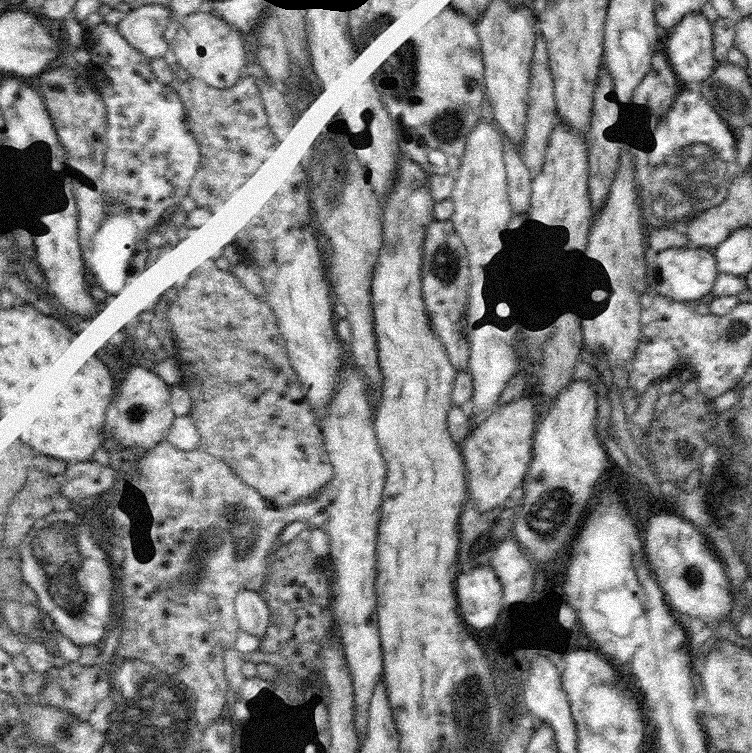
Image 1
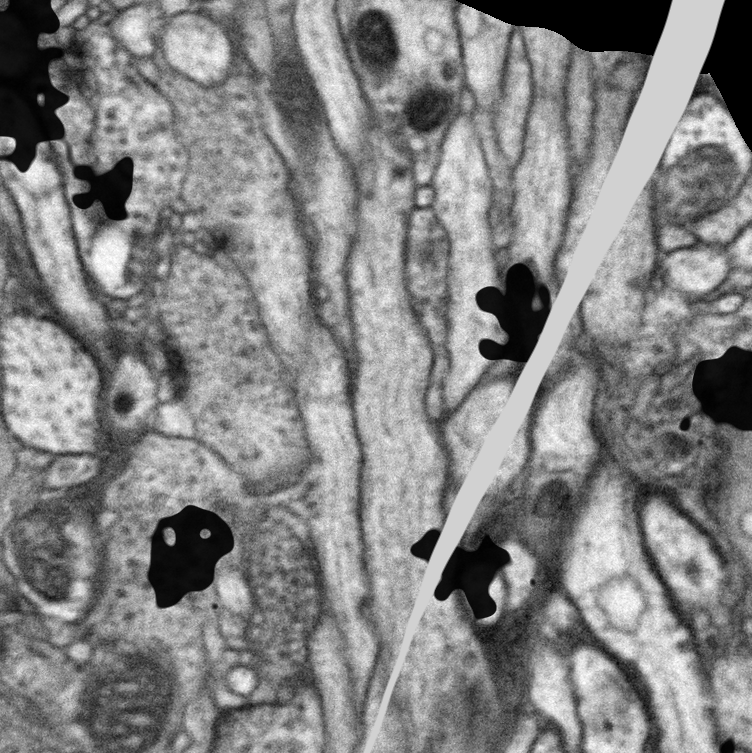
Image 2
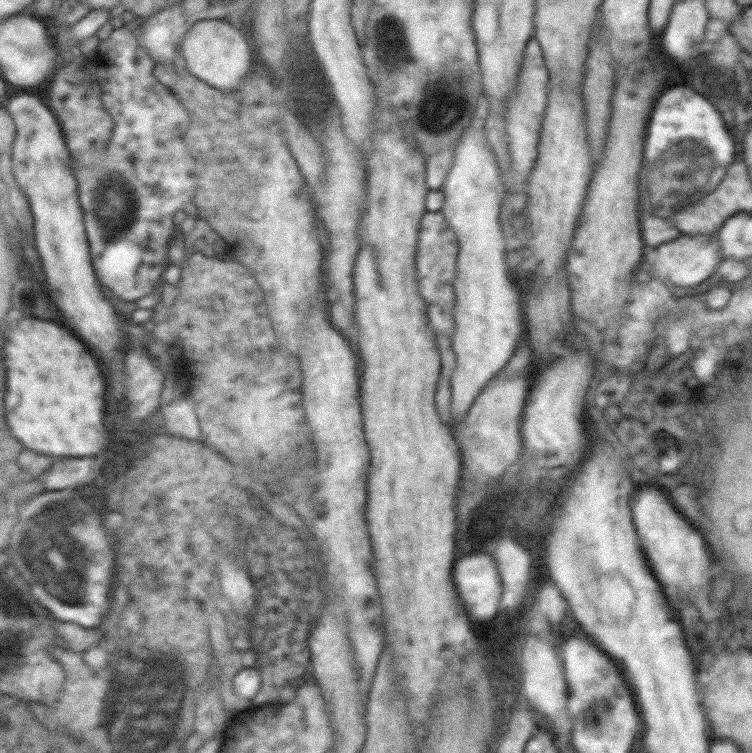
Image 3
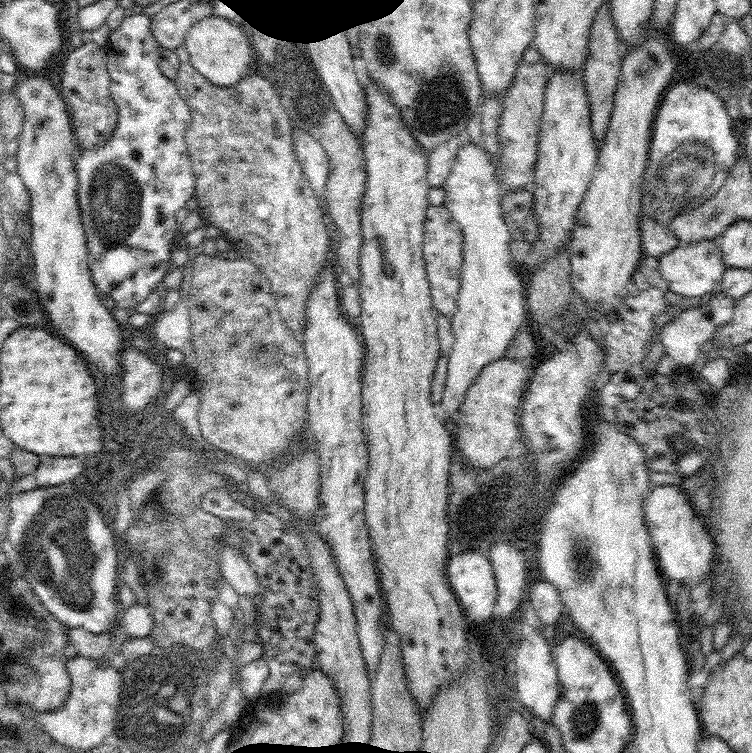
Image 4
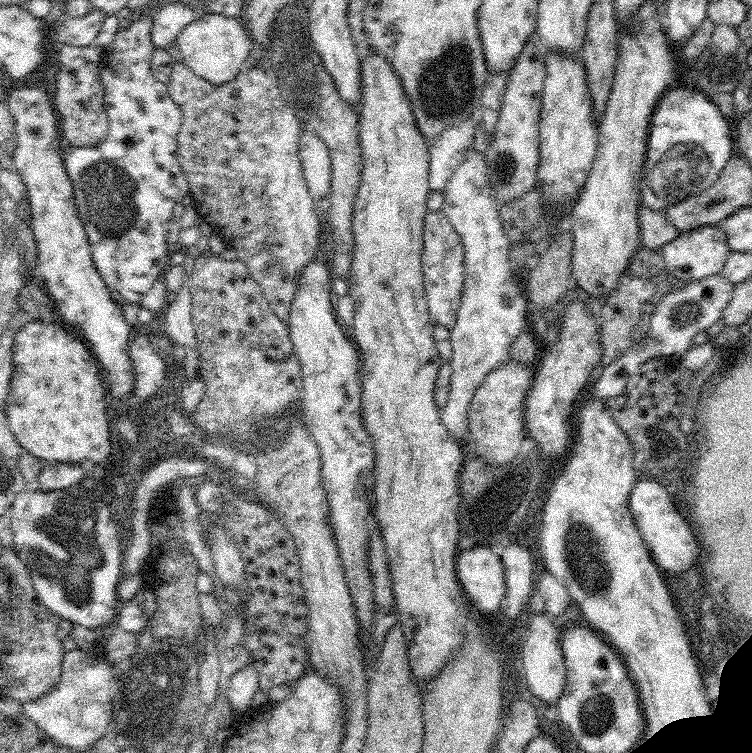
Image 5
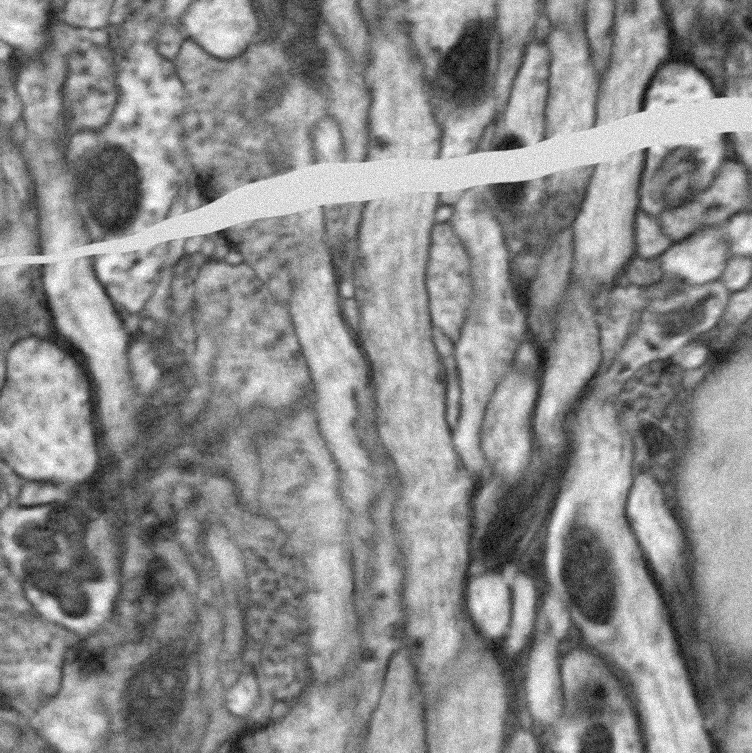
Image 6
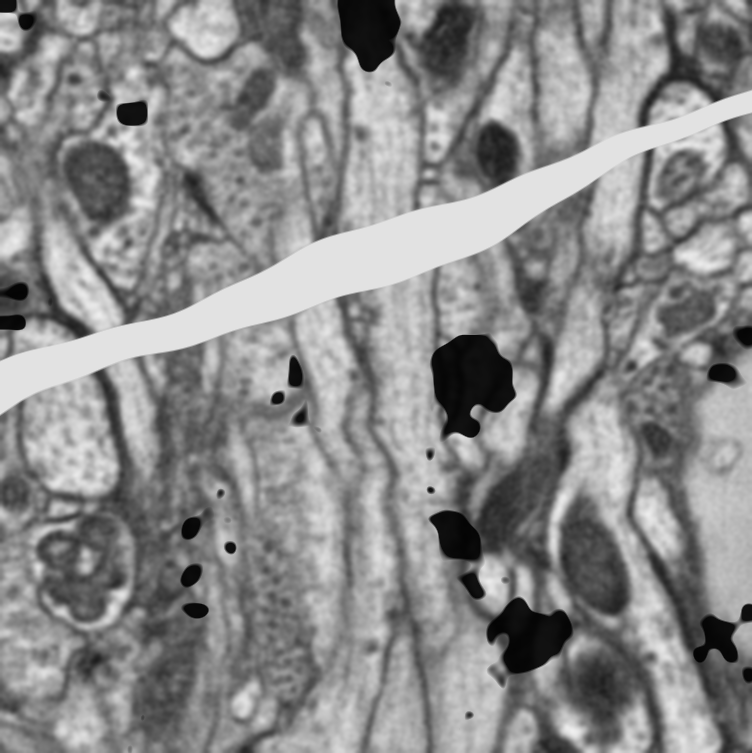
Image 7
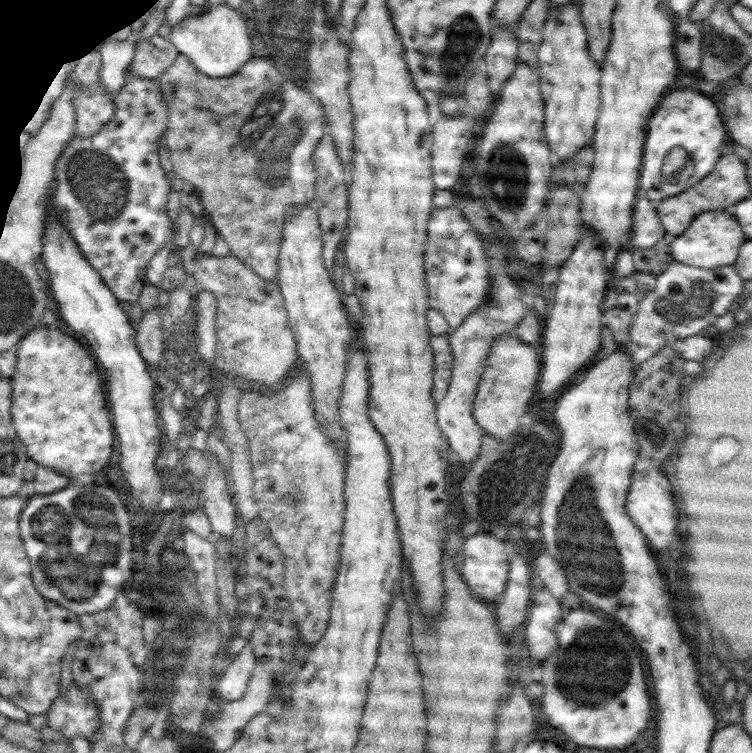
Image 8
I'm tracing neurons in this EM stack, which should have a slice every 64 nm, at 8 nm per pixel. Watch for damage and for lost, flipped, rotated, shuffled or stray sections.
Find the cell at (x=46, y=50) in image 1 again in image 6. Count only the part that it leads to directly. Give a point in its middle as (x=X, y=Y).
(x=13, y=14)

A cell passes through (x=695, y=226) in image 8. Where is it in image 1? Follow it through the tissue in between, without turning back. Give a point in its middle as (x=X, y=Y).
(x=682, y=274)

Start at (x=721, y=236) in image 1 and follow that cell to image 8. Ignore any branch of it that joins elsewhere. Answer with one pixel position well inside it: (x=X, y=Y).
(x=728, y=184)

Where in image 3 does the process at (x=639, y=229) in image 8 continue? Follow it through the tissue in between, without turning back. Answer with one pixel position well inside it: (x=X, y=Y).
(x=657, y=231)

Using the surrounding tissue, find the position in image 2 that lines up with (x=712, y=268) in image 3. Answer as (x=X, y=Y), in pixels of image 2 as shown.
(x=726, y=274)

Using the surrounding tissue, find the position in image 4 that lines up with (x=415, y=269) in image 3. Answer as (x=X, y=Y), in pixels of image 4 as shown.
(x=420, y=256)

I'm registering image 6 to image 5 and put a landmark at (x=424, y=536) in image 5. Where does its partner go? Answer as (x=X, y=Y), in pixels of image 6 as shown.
(x=435, y=565)

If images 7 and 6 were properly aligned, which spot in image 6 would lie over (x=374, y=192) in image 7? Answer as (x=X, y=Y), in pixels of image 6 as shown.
(x=392, y=231)

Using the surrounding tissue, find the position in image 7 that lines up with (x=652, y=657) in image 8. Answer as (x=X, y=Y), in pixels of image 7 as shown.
(x=659, y=676)

